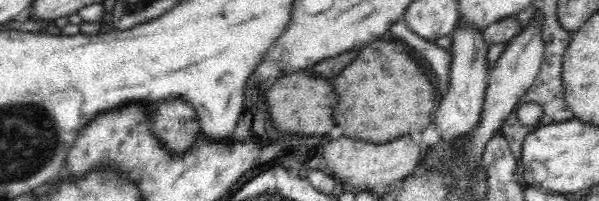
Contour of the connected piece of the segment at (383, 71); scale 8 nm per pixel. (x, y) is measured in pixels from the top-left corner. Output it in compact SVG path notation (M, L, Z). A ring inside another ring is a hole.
M396 39L374 41L342 71L334 83L338 93L334 119L346 137L382 143L410 135L412 131L422 133L432 123L432 111L438 103L434 87L412 59L406 53L406 45L396 43Z

